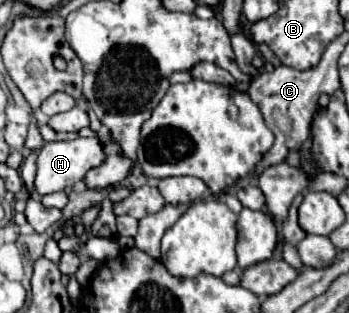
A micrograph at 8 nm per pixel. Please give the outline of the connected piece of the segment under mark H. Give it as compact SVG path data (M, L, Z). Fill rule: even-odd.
M97 136L93 138L77 138L71 142L47 142L39 156L37 156L37 178L35 178L35 190L37 194L53 194L71 188L75 182L83 180L85 174L93 168L99 166L105 160L101 142Z

